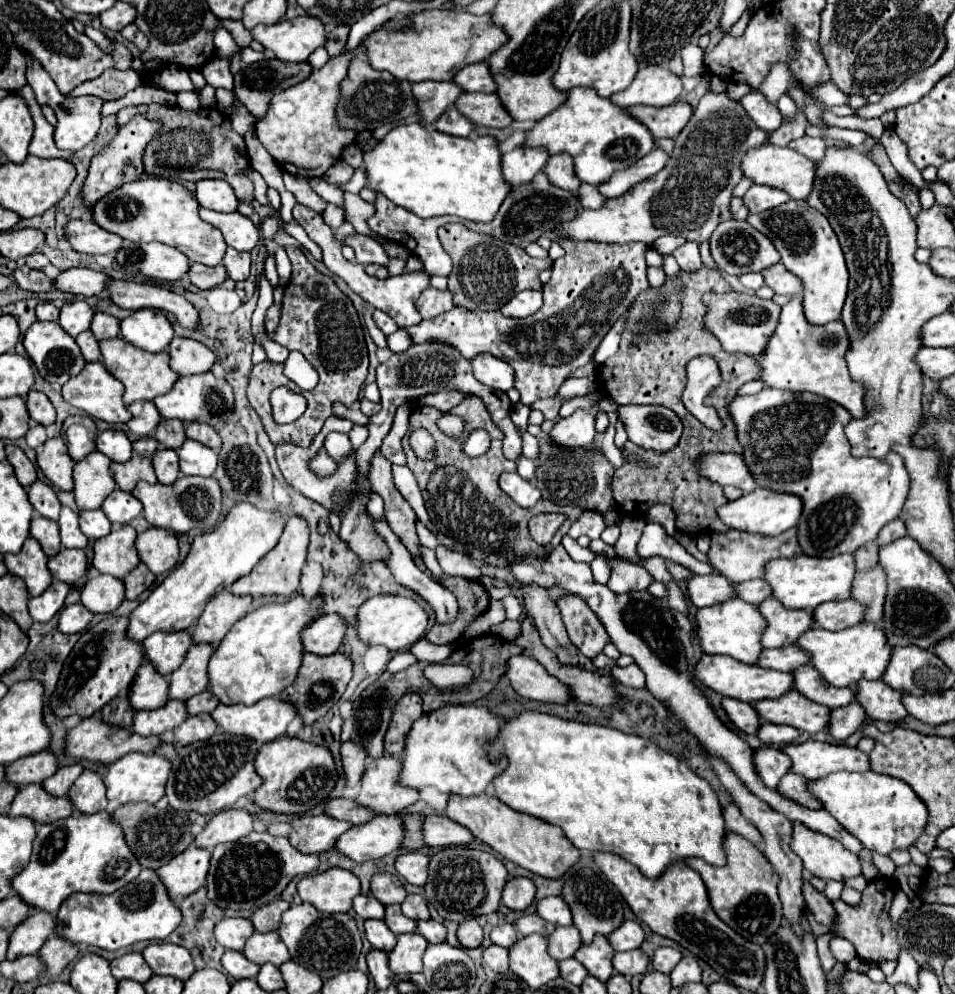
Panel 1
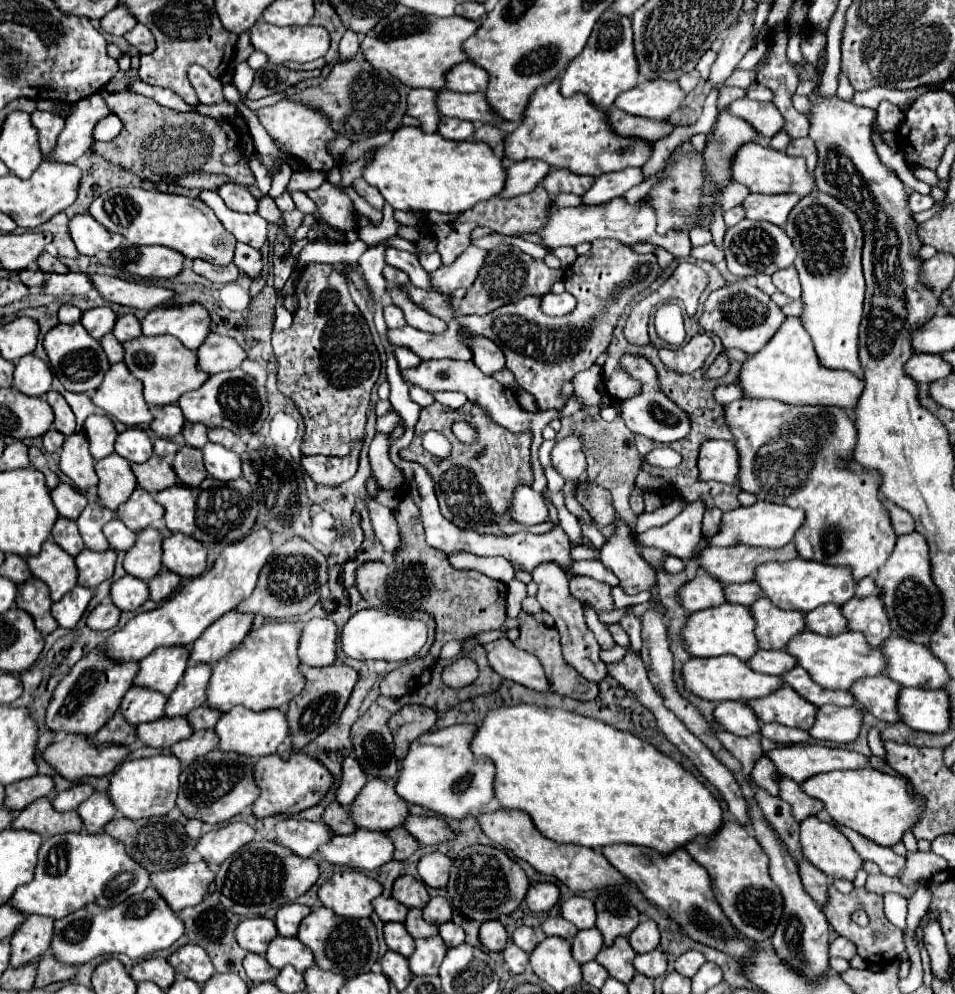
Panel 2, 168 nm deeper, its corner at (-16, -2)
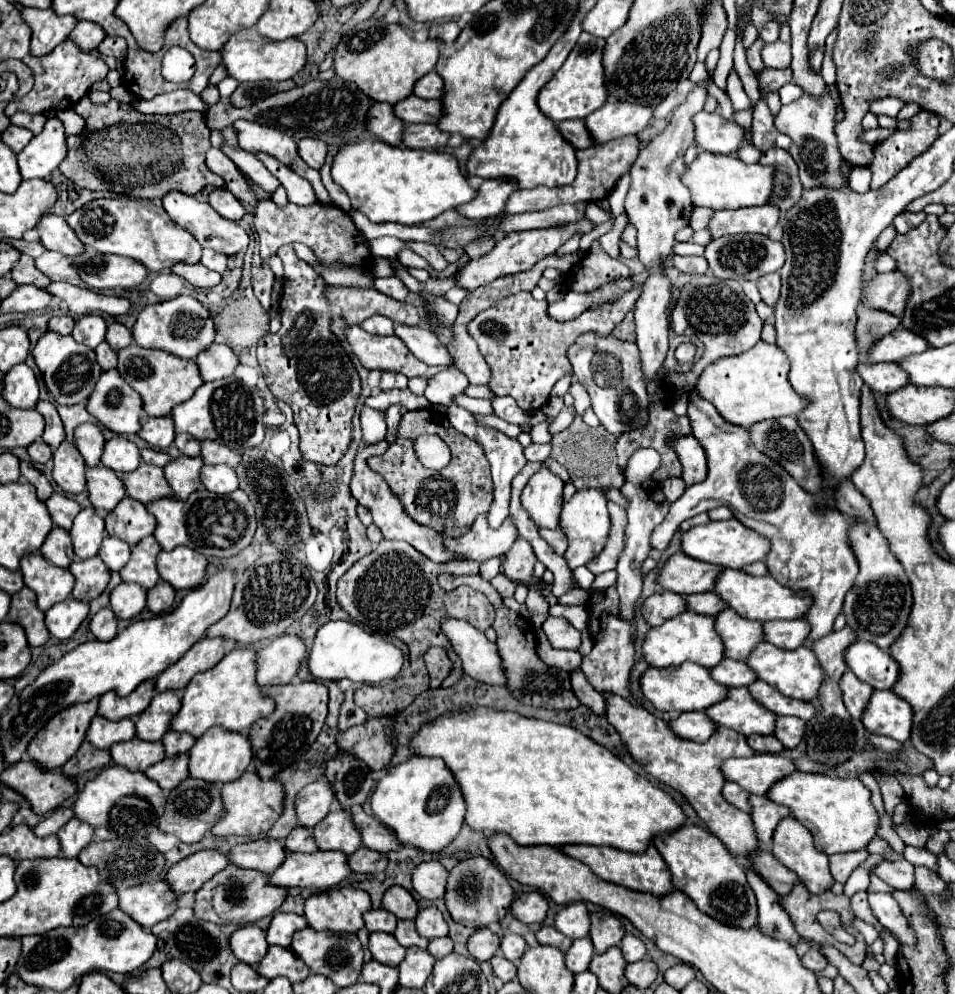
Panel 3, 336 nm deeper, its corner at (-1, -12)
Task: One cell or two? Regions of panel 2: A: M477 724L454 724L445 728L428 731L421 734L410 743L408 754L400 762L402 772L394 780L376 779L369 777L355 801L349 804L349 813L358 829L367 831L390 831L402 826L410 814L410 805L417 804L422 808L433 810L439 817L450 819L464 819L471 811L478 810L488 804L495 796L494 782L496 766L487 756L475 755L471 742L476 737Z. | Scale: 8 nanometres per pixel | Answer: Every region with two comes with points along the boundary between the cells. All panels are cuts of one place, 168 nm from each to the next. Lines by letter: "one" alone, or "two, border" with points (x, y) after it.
A: two, border (395, 781), (395, 792), (409, 805)

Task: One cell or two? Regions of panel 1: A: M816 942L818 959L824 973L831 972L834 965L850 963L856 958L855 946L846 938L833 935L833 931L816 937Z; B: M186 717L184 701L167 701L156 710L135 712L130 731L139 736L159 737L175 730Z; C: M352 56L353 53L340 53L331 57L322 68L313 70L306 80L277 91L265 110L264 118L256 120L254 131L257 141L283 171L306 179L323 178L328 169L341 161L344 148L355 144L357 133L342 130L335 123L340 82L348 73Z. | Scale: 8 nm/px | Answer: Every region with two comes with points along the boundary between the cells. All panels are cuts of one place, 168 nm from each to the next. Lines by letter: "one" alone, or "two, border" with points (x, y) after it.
A: two, border (833, 936), (828, 940), (828, 949), (838, 963)
B: one
C: one

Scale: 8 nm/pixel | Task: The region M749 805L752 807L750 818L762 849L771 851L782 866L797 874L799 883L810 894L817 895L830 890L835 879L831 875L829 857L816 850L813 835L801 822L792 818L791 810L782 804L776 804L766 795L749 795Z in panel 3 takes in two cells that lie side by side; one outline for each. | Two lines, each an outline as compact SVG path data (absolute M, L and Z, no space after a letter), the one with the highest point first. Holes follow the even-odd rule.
M749 795L749 805L752 807L750 818L757 840L760 842L762 849L770 851L777 824L782 818L792 816L791 810L782 806L782 804L776 804L766 795Z
M792 816L782 818L777 824L770 851L782 866L797 874L799 883L804 885L810 894L817 895L827 892L835 882L830 871L829 857L816 850L813 835Z

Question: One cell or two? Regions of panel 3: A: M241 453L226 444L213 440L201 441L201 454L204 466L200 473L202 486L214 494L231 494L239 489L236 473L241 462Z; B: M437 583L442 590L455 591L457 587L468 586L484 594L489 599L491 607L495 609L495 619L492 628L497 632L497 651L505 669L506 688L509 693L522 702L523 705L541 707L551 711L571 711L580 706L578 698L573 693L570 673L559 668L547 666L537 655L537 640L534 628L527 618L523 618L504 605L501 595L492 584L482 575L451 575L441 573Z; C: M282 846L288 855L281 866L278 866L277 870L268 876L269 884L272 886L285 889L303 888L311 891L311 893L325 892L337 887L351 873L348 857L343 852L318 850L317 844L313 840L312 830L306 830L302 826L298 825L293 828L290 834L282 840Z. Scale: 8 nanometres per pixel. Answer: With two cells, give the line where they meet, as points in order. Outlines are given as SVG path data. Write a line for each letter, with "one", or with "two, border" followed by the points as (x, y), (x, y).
A: two, border (204, 465), (224, 463), (235, 469)
B: one
C: two, border (318, 850), (306, 853), (288, 853)

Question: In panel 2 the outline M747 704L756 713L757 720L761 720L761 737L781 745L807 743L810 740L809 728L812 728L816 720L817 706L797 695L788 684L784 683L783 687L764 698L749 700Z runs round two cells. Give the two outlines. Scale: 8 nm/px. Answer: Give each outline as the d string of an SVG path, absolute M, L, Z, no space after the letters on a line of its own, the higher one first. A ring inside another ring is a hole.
M785 683L768 696L749 700L747 704L761 723L779 723L801 730L809 731L817 716L817 706L797 695Z
M761 723L759 734L781 745L807 743L810 740L809 731L779 723Z

